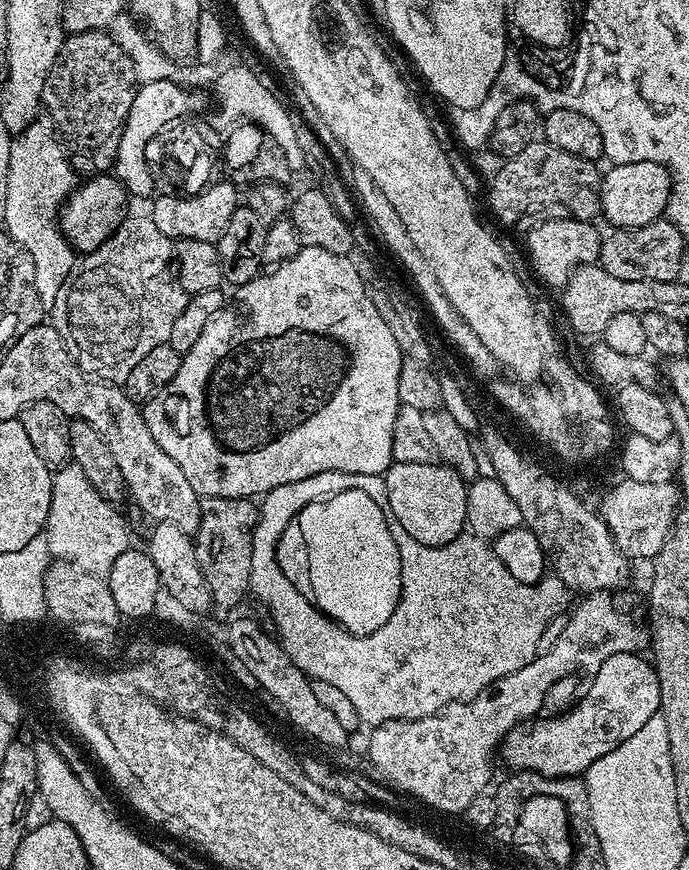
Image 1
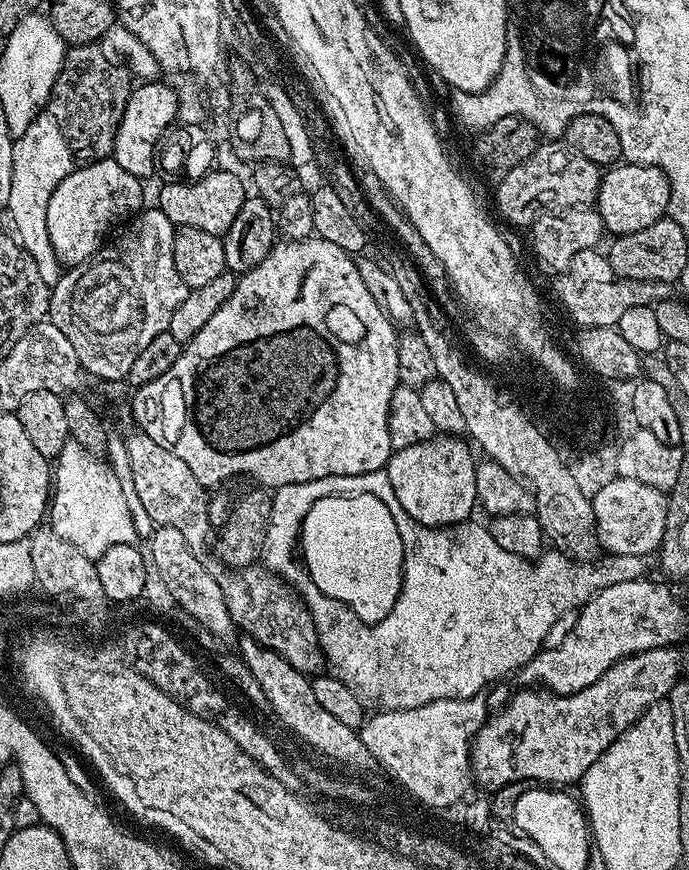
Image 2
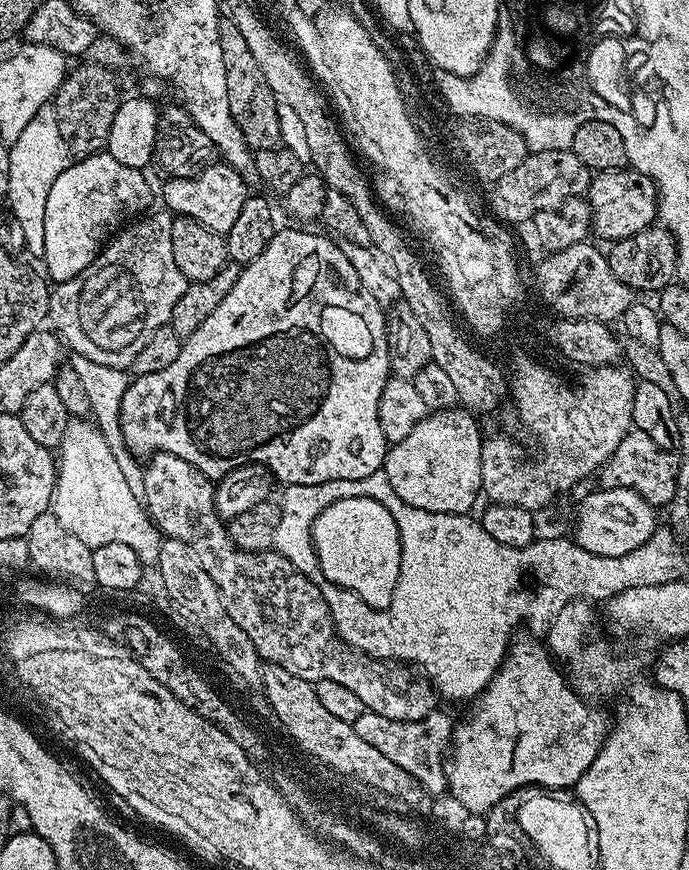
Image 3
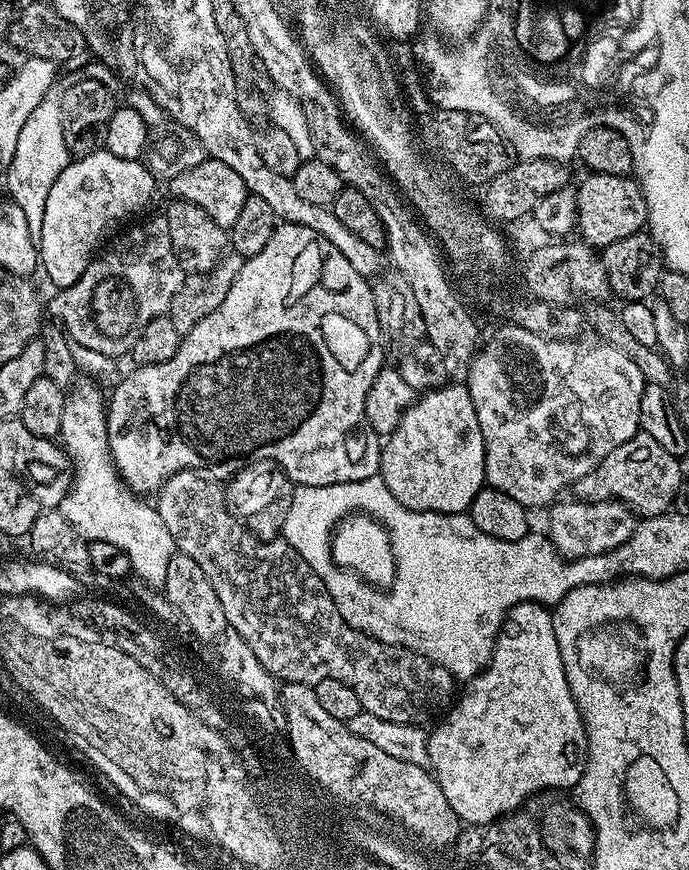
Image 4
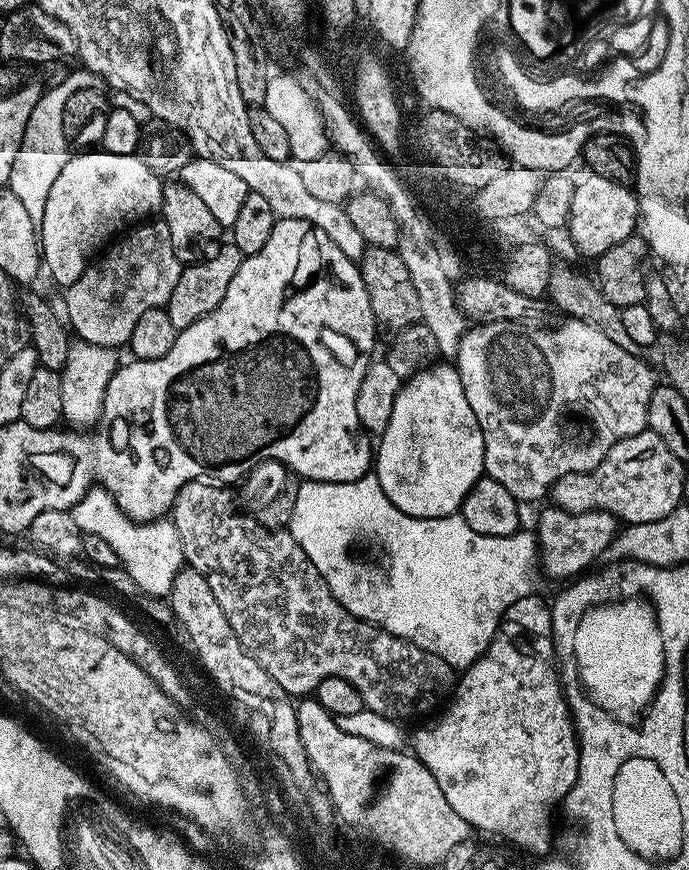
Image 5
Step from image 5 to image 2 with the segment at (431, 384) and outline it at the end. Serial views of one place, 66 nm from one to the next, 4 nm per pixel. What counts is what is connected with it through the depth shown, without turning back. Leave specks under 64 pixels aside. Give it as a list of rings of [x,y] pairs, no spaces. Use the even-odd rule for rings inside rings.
[[[436,434],[431,440],[423,440],[409,448],[398,448],[388,457],[386,471],[390,478],[390,486],[394,486],[394,494],[398,502],[402,502],[402,510],[410,514],[427,528],[442,528],[449,524],[462,524],[469,519],[472,507],[477,507],[476,499],[476,465],[477,457],[472,457],[473,449],[460,441],[456,434]]]

